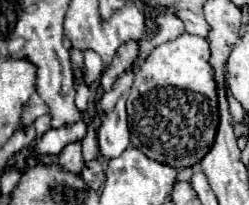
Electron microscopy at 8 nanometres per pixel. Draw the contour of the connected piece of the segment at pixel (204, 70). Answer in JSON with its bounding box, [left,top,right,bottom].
[126,32,220,172]

